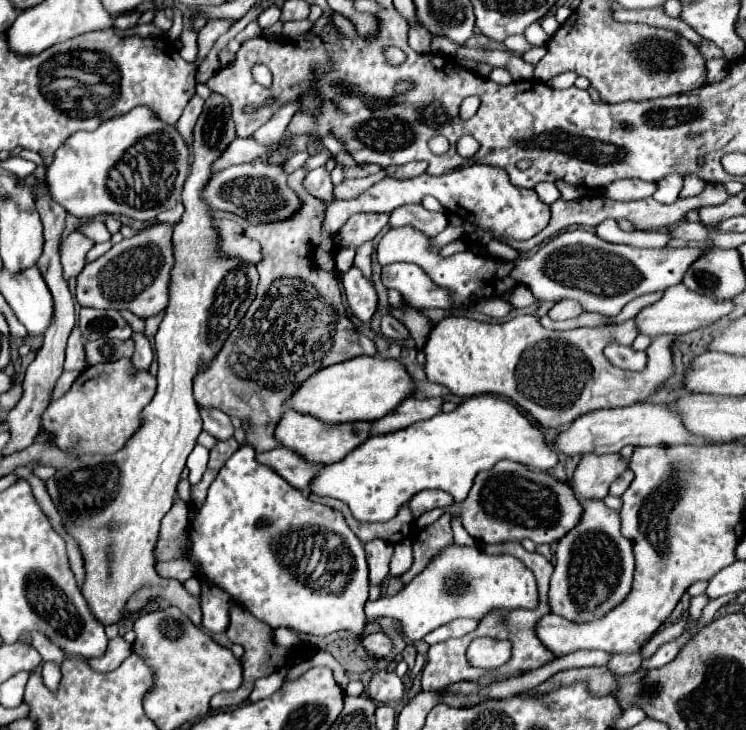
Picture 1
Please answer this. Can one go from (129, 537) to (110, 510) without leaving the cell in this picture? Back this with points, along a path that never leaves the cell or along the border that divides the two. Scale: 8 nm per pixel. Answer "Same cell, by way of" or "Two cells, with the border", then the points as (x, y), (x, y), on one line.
Same cell, by way of (120, 524)

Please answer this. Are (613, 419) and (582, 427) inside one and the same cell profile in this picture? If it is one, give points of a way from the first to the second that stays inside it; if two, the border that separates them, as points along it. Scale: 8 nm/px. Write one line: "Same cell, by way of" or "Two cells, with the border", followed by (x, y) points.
Same cell, by way of (588, 422)

